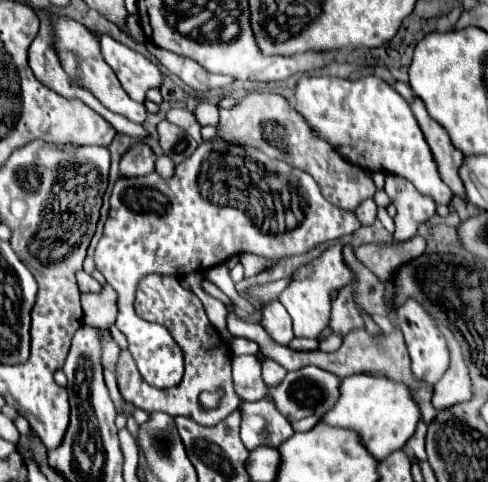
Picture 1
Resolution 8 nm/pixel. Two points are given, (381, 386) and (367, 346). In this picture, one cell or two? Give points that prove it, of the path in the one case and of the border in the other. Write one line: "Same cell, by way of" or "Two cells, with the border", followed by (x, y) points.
Two cells, with the border (342, 380), (354, 374), (372, 373), (381, 374), (389, 379), (396, 380), (396, 382), (404, 383), (410, 388), (412, 398), (419, 406), (420, 418)

